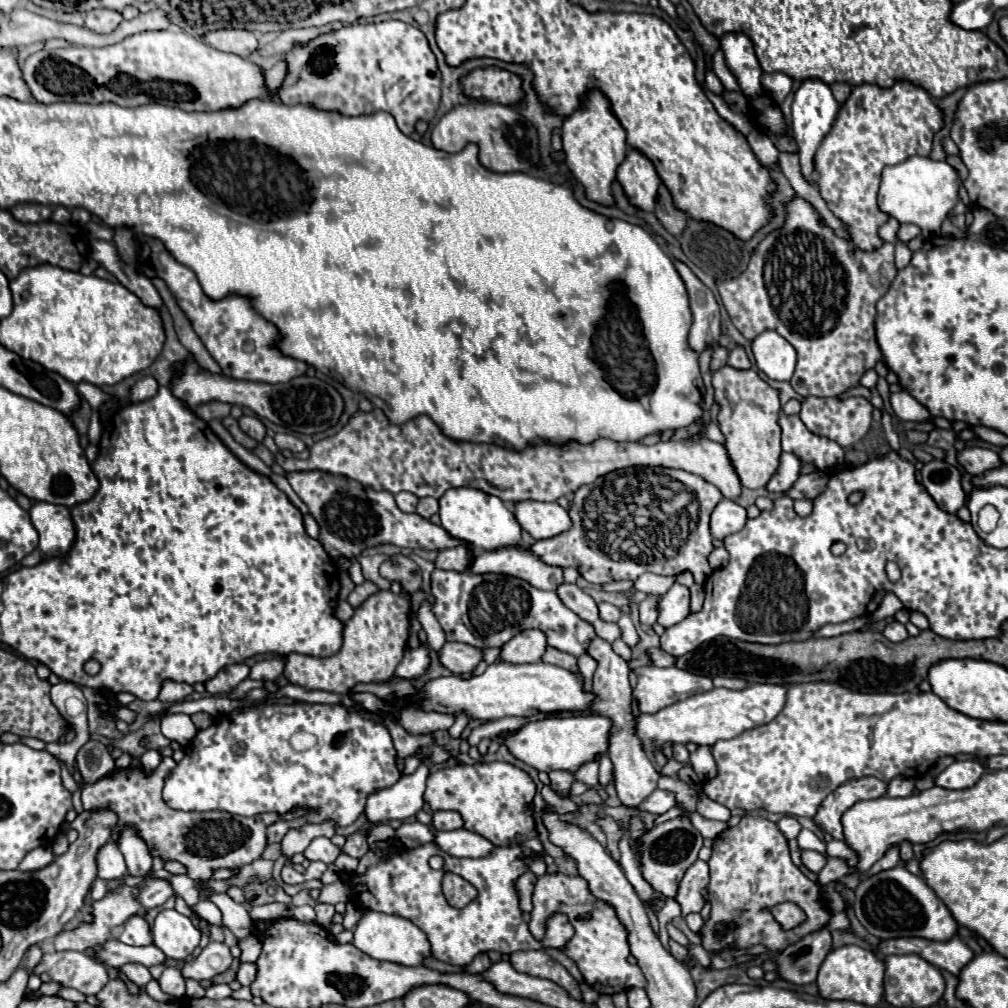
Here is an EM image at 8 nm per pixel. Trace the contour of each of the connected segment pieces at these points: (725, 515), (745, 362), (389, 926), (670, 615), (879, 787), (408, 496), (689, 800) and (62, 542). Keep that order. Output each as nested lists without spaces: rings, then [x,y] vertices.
[[[723,498],[713,514],[711,514],[711,534],[713,538],[723,540],[725,536],[739,532],[747,522],[747,510],[743,506],[739,506],[735,500]]]
[[[741,346],[731,350],[727,364],[733,366],[733,368],[739,368],[739,370],[749,370],[751,368],[751,362],[749,362],[749,358],[747,358],[747,354],[745,354],[745,350]]]
[[[363,912],[355,932],[353,932],[353,946],[357,946],[361,952],[367,956],[373,956],[375,960],[387,960],[395,964],[405,964],[405,966],[421,966],[425,958],[433,956],[431,954],[431,944],[425,936],[423,930],[419,930],[413,922],[401,918],[401,916],[389,916],[381,912]]]
[[[675,582],[669,588],[669,592],[659,598],[657,612],[659,612],[657,624],[661,624],[663,628],[679,624],[689,614],[689,588]]]
[[[873,776],[859,778],[859,780],[849,780],[823,800],[815,820],[835,840],[843,840],[841,816],[845,814],[845,810],[849,810],[859,800],[877,800],[877,798],[885,796],[887,794],[885,788],[887,788],[887,782],[883,782],[879,778],[873,778]]]
[[[399,492],[399,494],[395,494],[395,502],[397,502],[399,510],[411,514],[411,512],[415,512],[415,506],[417,506],[419,498],[413,496],[411,492]]]
[[[659,776],[659,788],[663,790],[671,790],[677,794],[677,802],[685,808],[687,814],[693,814],[695,812],[695,804],[697,804],[697,794],[681,780],[677,778],[671,778],[671,776]]]
[[[35,502],[29,514],[35,530],[39,532],[39,550],[45,558],[55,558],[69,552],[75,540],[75,526],[69,508],[49,502]]]

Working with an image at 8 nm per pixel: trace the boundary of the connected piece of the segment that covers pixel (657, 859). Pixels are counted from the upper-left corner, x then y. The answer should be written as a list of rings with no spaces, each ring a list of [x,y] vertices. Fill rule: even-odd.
[[[687,814],[657,824],[653,830],[645,832],[641,838],[641,848],[643,848],[643,878],[663,896],[677,896],[677,884],[681,882],[681,876],[685,876],[687,868],[697,862],[697,854],[703,846],[703,836],[699,830],[691,824],[691,818]]]

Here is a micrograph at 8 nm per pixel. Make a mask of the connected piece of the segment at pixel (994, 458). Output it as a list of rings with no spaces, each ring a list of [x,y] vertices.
[[[965,448],[959,452],[959,462],[965,466],[965,470],[973,476],[983,476],[985,472],[993,470],[993,468],[1001,468],[1003,462],[999,458],[997,452],[987,450],[987,448]]]

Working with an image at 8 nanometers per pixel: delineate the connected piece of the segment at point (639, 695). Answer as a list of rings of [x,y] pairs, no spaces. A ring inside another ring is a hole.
[[[641,666],[635,670],[635,674],[637,686],[633,688],[633,698],[639,710],[647,714],[653,714],[689,696],[713,690],[711,678],[697,676],[681,668]]]

